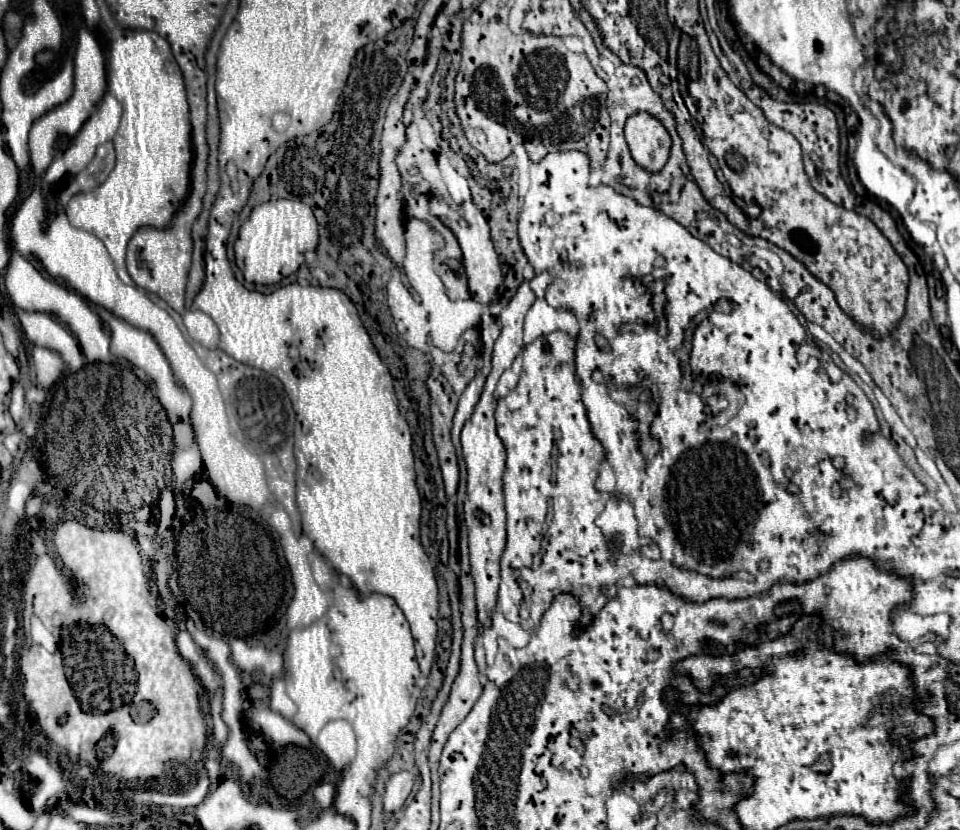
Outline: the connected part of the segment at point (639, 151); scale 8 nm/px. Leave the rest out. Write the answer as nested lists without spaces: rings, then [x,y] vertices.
[[[649,114],[631,116],[625,124],[625,140],[633,160],[641,168],[659,172],[665,166],[669,158],[671,138],[661,122],[657,122],[657,118]]]

